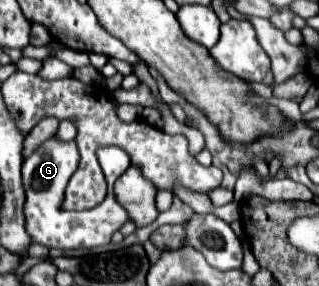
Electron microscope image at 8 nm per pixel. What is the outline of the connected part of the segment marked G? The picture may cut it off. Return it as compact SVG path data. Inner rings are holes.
M57 138L47 140L39 150L33 152L23 162L23 190L25 190L25 230L29 232L33 244L43 244L47 248L95 248L111 242L113 232L117 232L127 220L127 212L119 206L119 202L113 196L113 184L115 180L129 168L129 156L121 148L101 148L97 152L99 164L105 172L109 192L101 204L97 204L91 210L83 212L69 212L63 208L63 194L65 186L71 178L71 172L75 172L79 164L79 150L75 142L59 142Z

